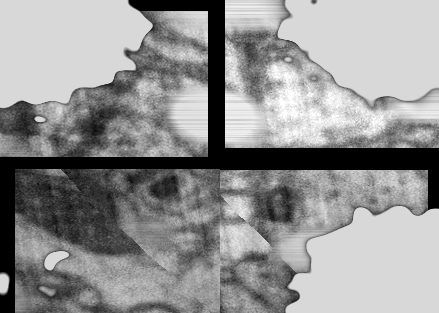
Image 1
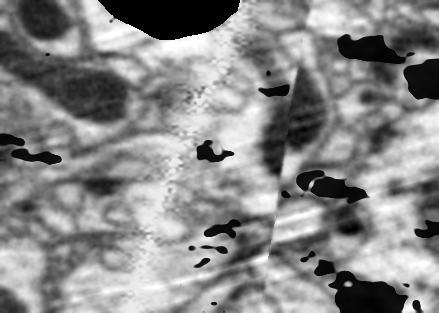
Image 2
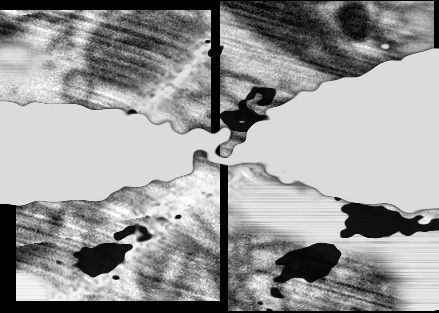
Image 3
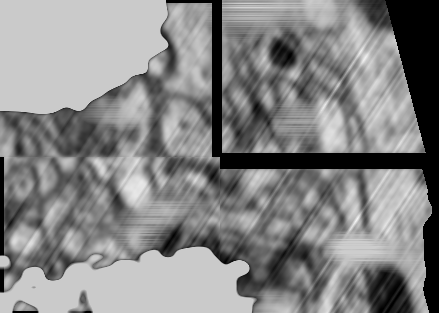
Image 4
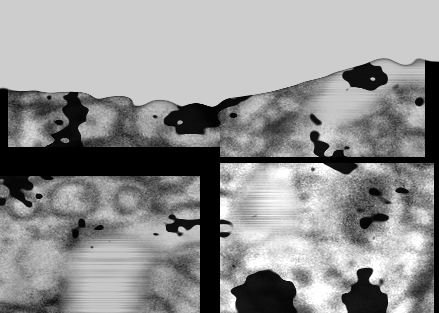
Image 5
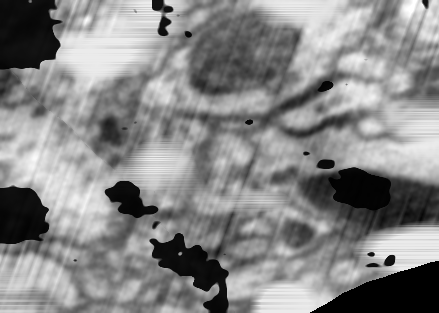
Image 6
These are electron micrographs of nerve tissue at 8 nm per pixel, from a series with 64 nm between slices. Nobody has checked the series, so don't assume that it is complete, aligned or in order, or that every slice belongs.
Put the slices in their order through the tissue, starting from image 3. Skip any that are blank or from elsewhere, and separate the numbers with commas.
3, 6, 4, 1, 5, 2

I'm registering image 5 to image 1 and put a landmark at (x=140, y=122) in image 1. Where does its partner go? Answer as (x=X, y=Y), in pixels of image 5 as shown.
(x=327, y=127)

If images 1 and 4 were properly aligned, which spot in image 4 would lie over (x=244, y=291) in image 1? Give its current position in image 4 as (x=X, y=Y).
(x=82, y=195)

